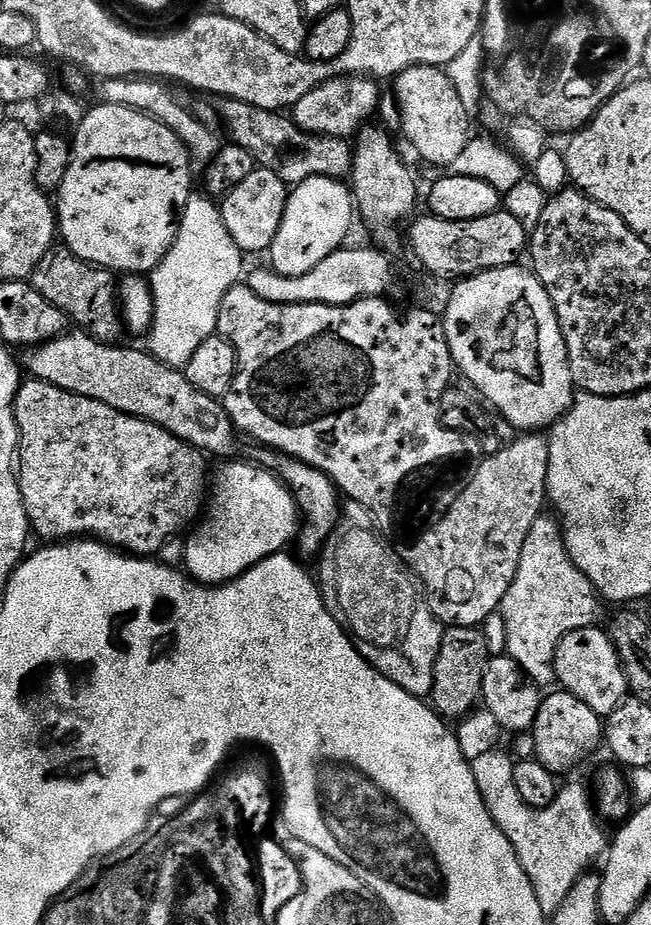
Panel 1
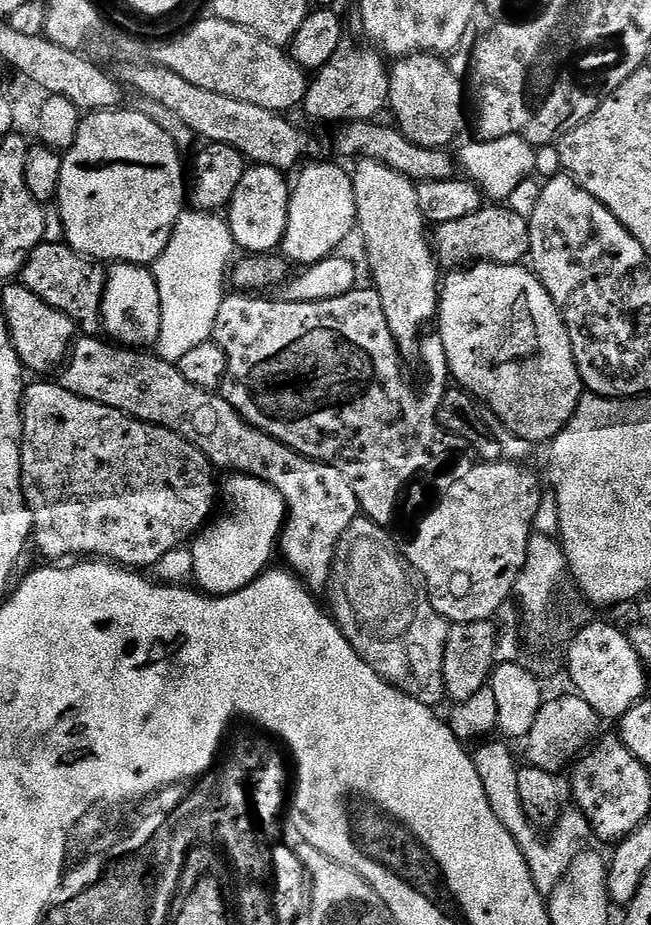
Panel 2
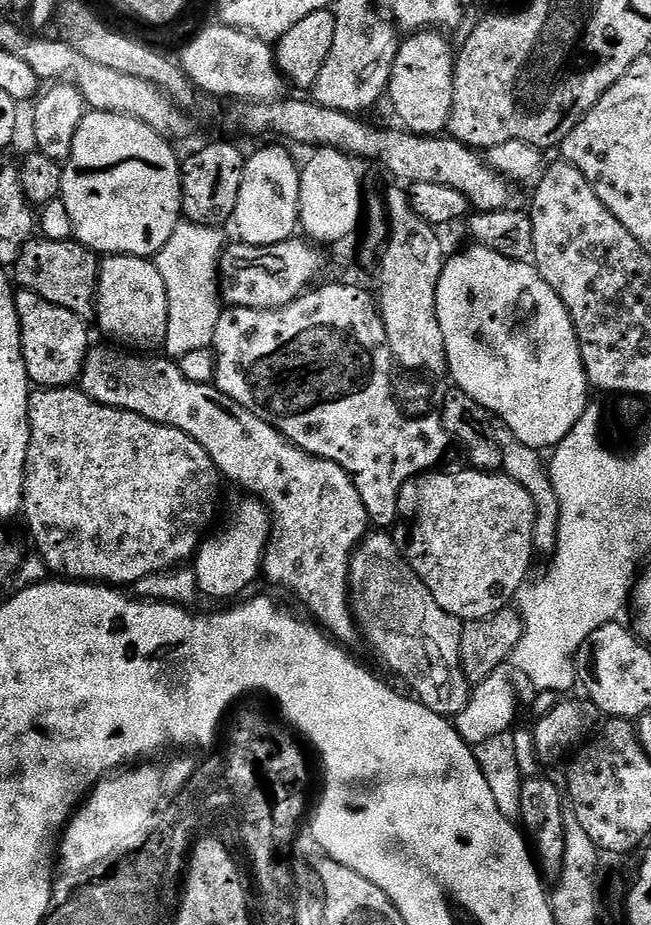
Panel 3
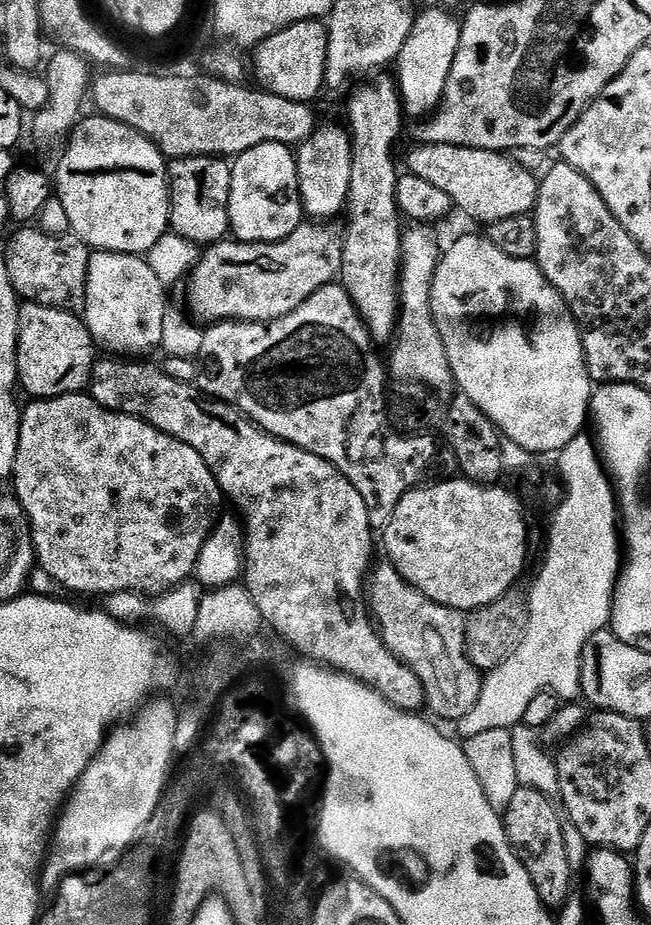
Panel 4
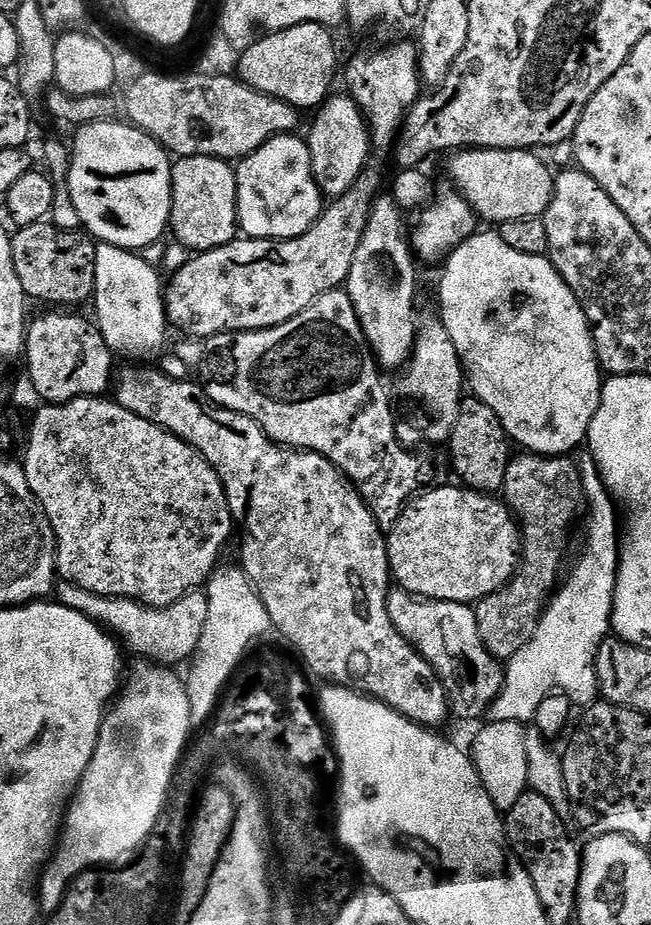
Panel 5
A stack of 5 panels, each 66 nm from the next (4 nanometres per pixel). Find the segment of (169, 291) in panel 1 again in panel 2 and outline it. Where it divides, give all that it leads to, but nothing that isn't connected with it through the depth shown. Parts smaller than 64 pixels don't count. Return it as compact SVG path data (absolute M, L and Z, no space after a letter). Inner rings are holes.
M195 210L181 212L170 234L170 242L166 242L166 250L162 250L150 268L161 298L161 333L154 345L155 355L179 365L180 359L194 350L194 346L202 346L202 342L213 339L214 322L226 295L224 280L226 284L237 252L232 231L223 215Z

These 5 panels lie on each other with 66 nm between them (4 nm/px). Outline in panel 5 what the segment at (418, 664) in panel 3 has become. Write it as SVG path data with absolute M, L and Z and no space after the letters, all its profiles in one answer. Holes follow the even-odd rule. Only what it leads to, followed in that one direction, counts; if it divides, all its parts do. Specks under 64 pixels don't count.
M403 590L388 594L388 613L394 626L438 674L448 691L453 717L476 720L487 713L504 685L505 665L491 656L478 634L475 607L445 600L413 598Z

